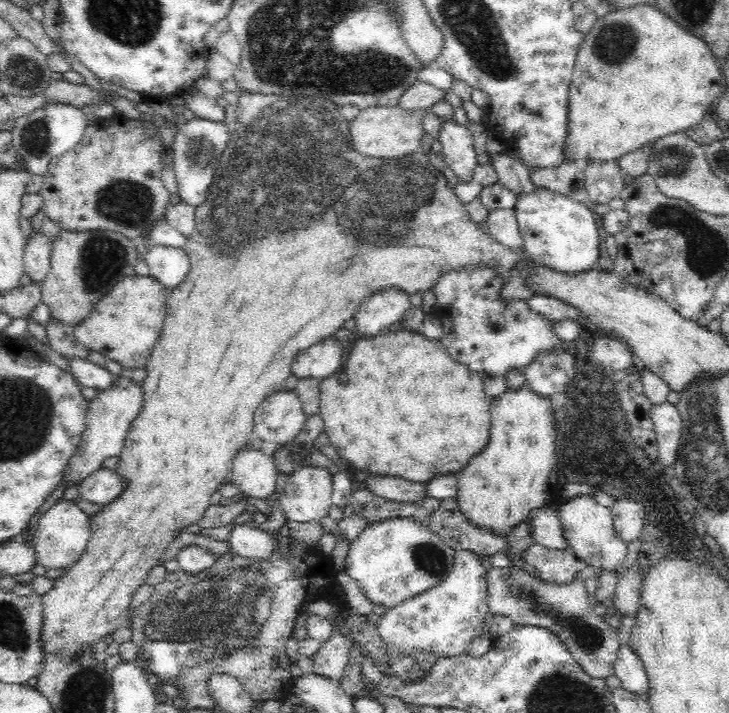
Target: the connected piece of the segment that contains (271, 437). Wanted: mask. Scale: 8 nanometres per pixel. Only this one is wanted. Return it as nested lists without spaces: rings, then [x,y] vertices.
[[[276,392],[258,406],[253,431],[258,438],[278,448],[288,444],[302,430],[306,417],[296,392]]]

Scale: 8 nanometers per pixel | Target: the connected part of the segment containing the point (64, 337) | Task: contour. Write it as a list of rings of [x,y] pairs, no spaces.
[[[51,317],[48,324],[44,326],[49,347],[68,360],[72,357],[86,359],[89,350],[74,337],[74,328],[75,326],[61,324]]]

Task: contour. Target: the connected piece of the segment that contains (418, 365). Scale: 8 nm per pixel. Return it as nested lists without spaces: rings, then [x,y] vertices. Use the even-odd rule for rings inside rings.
[[[410,330],[386,331],[374,337],[354,335],[345,372],[348,376],[346,385],[340,382],[338,373],[321,379],[319,414],[329,437],[326,443],[336,450],[339,462],[350,462],[361,477],[376,473],[426,484],[434,477],[462,470],[488,444],[492,402],[486,397],[483,378],[480,373],[470,371],[466,365],[452,359],[440,340],[428,339]],[[382,392],[386,392],[386,410],[382,410]]]

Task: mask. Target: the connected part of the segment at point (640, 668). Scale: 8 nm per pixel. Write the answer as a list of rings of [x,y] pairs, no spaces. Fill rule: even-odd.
[[[628,644],[619,647],[614,675],[620,680],[622,688],[640,696],[647,694],[649,682],[644,665]]]

